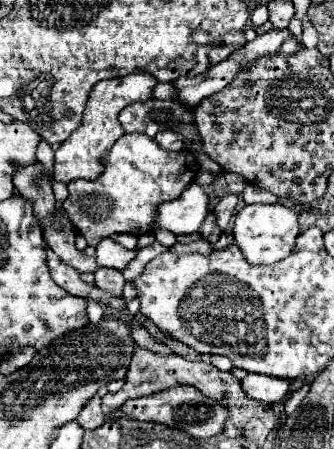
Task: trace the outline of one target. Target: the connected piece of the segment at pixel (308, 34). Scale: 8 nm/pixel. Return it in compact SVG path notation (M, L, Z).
M305 17L303 19L303 45L305 47L317 47L317 31L315 31L315 27L313 27L313 23L309 21L309 17Z

